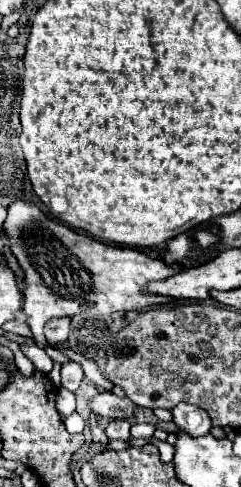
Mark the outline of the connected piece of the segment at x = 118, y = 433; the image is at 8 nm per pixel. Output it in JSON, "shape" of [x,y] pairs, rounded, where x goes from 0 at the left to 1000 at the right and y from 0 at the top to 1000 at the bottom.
{"shape":[[[465,862],[456,875],[440,879],[448,899],[498,899],[498,903],[539,903],[539,867],[531,862]]]}

